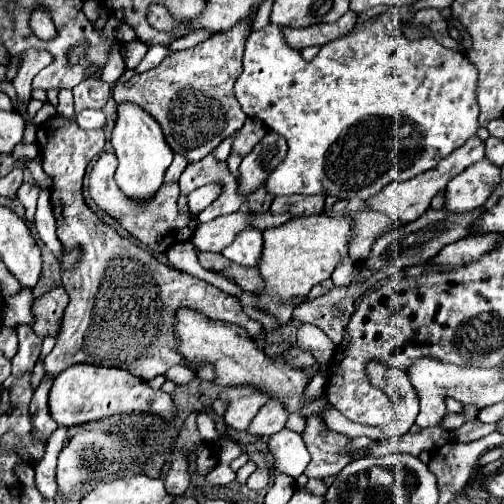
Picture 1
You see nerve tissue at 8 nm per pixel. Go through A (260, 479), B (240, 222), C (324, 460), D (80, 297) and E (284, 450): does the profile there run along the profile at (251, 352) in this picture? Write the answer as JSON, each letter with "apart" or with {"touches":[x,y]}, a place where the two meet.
{"A":"apart","B":"apart","C":{"touches":[314,413]},"D":{"touches":[207,317]},"E":"apart"}

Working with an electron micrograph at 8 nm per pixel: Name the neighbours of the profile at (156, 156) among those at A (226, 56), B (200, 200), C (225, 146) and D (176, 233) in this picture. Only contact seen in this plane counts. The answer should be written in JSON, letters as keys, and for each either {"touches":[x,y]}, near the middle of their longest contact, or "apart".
{"A":{"touches":[153,119]},"B":"apart","C":"apart","D":{"touches":[123,192]}}

